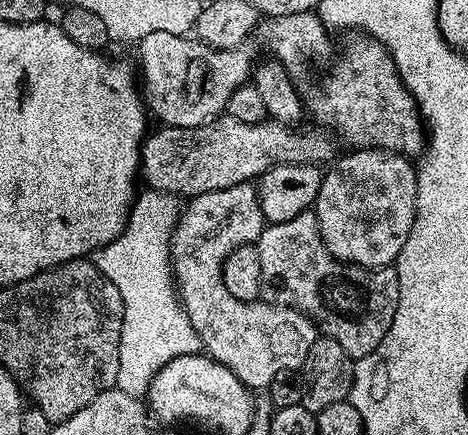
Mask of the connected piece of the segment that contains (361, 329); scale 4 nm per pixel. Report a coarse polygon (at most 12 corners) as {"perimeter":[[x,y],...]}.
{"perimeter":[[311,209],[265,225],[260,298],[353,360],[398,312],[395,269],[346,269]]}

